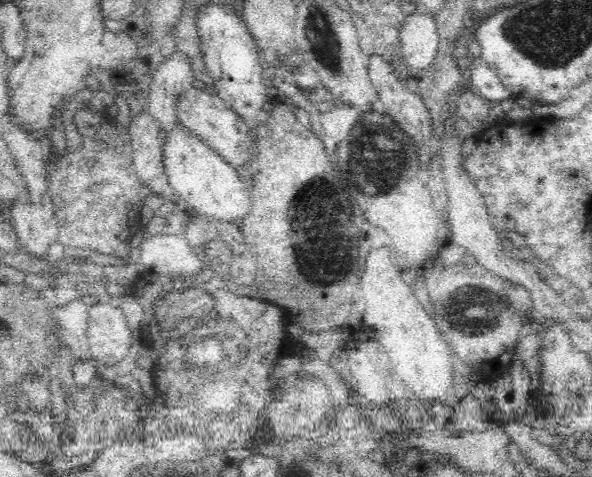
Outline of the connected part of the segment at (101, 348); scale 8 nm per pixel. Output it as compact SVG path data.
M107 300L92 301L88 321L88 351L103 365L118 365L130 355L133 328L127 316Z

